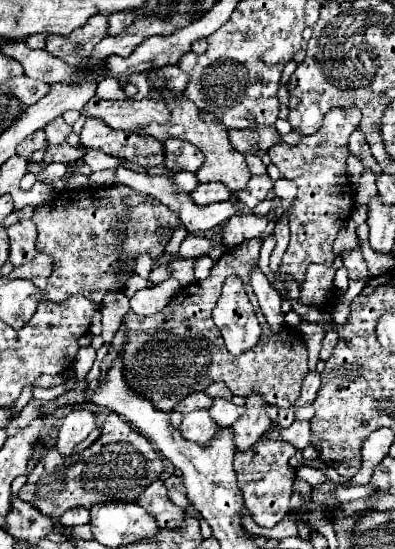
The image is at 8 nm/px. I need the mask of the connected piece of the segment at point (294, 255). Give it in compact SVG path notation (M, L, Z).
M331 109L321 123L321 129L309 137L303 137L295 145L287 143L275 143L267 155L271 157L271 163L281 171L283 179L291 179L297 185L297 197L293 201L293 209L289 215L289 229L291 229L291 241L283 255L279 271L275 277L275 289L281 293L281 297L287 297L287 287L281 285L285 279L293 279L299 285L305 281L307 267L313 263L333 265L333 241L351 215L355 201L353 201L353 189L347 179L345 161L349 155L349 135L357 129L361 121L359 109Z

